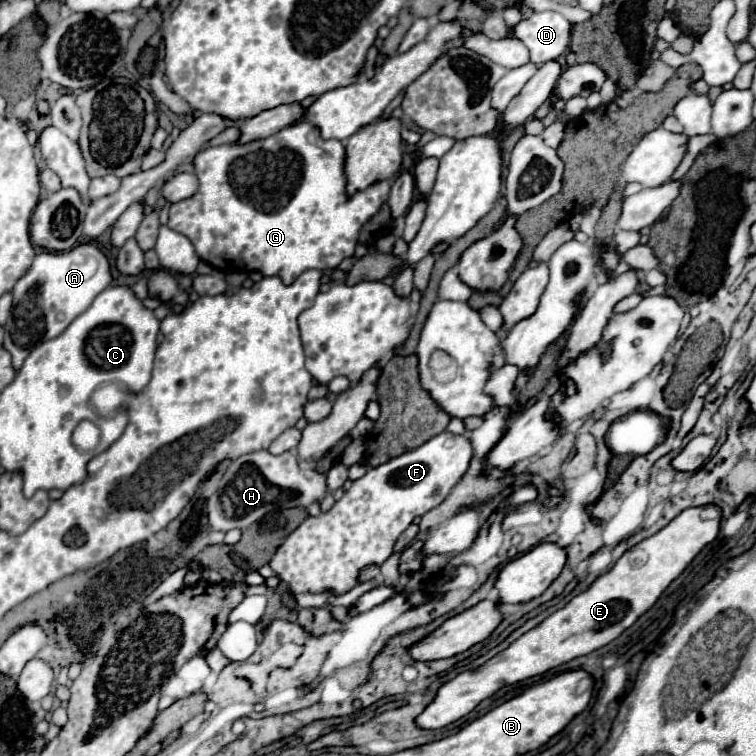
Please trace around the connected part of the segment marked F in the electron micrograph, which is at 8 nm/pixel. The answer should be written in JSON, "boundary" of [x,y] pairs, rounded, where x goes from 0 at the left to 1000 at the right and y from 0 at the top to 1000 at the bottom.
{"boundary":[[[585,571],[569,579],[556,593],[534,598],[497,619],[489,619],[479,632],[466,638],[466,643],[455,651],[450,661],[442,664],[442,669],[434,677],[407,683],[386,706],[381,706],[370,728],[365,728],[365,733],[360,735],[357,751],[370,765],[370,770],[376,770],[386,783],[426,783],[431,778],[437,778],[442,786],[460,783],[471,775],[476,751],[487,746],[505,746],[508,741],[513,741],[521,717],[548,690],[548,685],[556,685],[593,656],[598,643],[619,622],[622,606],[624,587],[619,577],[601,577],[595,571]]]}

